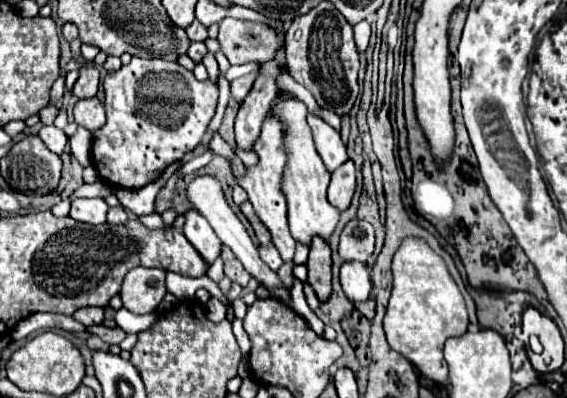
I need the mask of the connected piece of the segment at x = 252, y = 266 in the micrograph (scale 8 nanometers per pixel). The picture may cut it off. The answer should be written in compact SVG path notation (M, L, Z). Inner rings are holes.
M210 175L196 177L196 179L188 185L188 199L190 199L190 203L196 207L196 211L202 213L202 215L206 217L206 221L212 225L214 233L218 235L218 239L220 239L226 247L230 247L230 249L234 251L234 255L242 261L244 269L246 269L254 279L258 279L258 281L270 291L270 295L272 295L274 299L278 299L278 301L282 301L282 303L288 305L288 303L290 303L290 291L282 285L282 281L278 279L278 275L276 275L276 273L274 273L274 271L260 259L258 249L254 247L254 243L252 243L250 235L246 233L244 225L242 225L240 219L234 215L234 211L228 207L220 183L218 183L214 177L210 177Z

